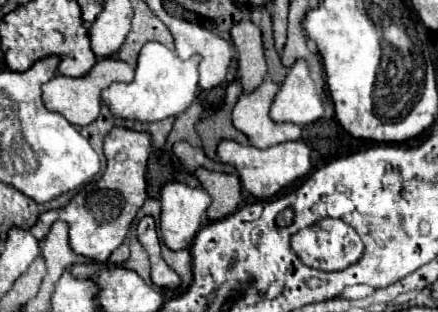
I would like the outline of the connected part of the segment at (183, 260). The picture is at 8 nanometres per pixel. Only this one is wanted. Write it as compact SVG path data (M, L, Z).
M165 248L165 262L179 274L181 288L187 290L189 284L193 282L193 274L191 274L191 252L189 250L171 252L169 248Z

